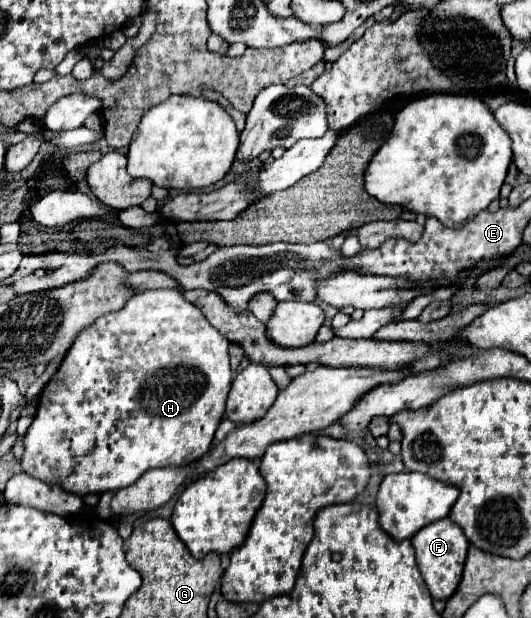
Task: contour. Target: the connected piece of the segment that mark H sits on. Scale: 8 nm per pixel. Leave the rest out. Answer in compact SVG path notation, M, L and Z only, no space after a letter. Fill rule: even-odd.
M166 288L166 290L144 290L136 292L122 310L110 312L106 316L100 316L94 324L86 326L74 344L70 346L68 354L64 356L58 372L50 378L50 382L44 386L42 394L38 396L38 408L34 414L34 420L24 434L24 456L22 456L22 470L26 474L32 474L34 478L40 478L42 482L58 482L58 486L64 486L64 490L70 490L72 494L102 494L108 490L120 490L136 482L144 472L152 468L164 468L164 466L186 466L200 456L204 456L210 446L214 432L224 416L226 396L230 392L232 382L232 370L228 362L228 338L224 338L210 322L204 318L202 310L190 304L182 296L182 288Z

